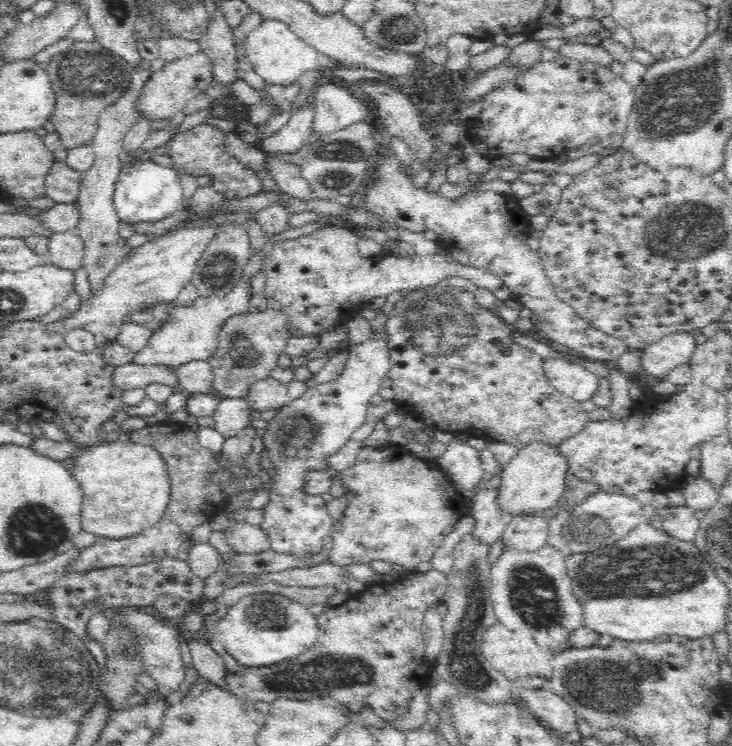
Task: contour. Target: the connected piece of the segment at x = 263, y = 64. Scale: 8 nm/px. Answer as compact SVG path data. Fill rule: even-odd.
M263 19L254 30L247 34L243 42L245 57L252 65L253 70L258 73L266 83L281 84L288 86L296 82L300 77L310 70L332 68L337 65L348 68L359 68L359 65L352 65L337 61L330 56L320 53L298 38L282 19Z

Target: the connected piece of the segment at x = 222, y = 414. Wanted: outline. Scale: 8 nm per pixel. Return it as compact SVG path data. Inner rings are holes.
M228 398L220 401L217 409L213 412L214 429L225 438L238 434L240 428L248 426L251 422L249 417L249 403L246 398Z

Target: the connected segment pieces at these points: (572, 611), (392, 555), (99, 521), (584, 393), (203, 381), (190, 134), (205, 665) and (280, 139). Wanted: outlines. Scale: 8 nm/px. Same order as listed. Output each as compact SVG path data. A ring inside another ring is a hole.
M505 544L502 554L491 564L491 599L500 622L512 630L530 630L538 642L546 642L550 648L566 648L566 638L579 627L578 599L570 591L570 576L565 567L565 555L550 544L542 544L538 550L526 550Z
M364 447L360 450L356 464L342 471L342 475L344 475L343 487L352 493L345 496L347 506L343 512L344 517L336 521L332 529L332 547L328 554L328 561L339 567L356 562L384 560L398 568L414 569L421 562L431 559L436 549L442 545L444 536L451 532L460 520L460 512L453 507L454 494L450 489L451 483L445 475L440 470L428 466L422 459L410 456L405 447L402 456L400 450L396 448L379 450Z
M102 442L86 448L73 461L71 470L74 478L82 485L82 530L92 532L96 537L111 539L128 538L155 526L164 515L170 495L170 482L161 455L149 445L134 442Z
M560 356L542 358L542 370L556 390L578 402L591 399L598 388L599 377L596 374Z
M201 358L190 359L180 366L176 366L177 384L192 393L210 393L211 368L207 360Z
M208 123L195 125L191 130L171 137L164 144L167 154L172 159L174 170L177 170L180 175L214 176L213 187L227 199L242 198L242 196L256 194L258 190L262 190L262 183L252 169L239 163L224 151L225 133L218 127L208 125Z
M198 638L186 640L186 645L192 655L193 667L199 674L204 674L206 680L216 685L223 676L223 660L220 654L214 651L207 641Z
M310 98L306 107L291 115L290 120L277 133L261 141L263 150L280 155L299 153L312 139L313 115Z

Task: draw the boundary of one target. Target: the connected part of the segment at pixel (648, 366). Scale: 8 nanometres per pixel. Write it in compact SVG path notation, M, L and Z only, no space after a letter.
M690 333L666 335L639 352L641 369L648 376L664 378L676 366L689 362L695 345L695 338Z

